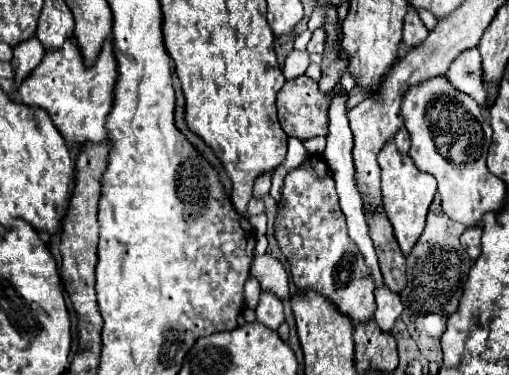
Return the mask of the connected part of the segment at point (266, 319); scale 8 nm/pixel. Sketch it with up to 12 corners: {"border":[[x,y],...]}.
{"border":[[262,292],[256,320],[278,330],[284,322],[282,300]]}

